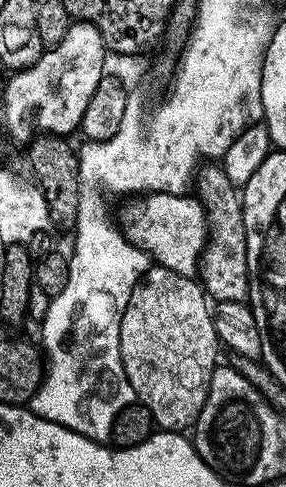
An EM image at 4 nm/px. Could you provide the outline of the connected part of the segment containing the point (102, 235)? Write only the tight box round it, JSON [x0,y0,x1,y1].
[30,195,150,441]

